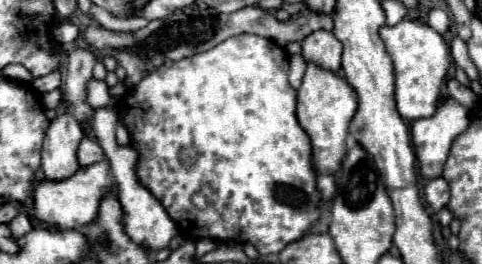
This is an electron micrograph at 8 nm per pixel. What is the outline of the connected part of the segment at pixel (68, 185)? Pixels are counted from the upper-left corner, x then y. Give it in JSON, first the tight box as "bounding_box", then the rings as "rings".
{"bounding_box":[28,161,114,231],"rings":[[[100,161],[100,163],[88,165],[88,167],[80,167],[72,177],[62,179],[62,181],[42,179],[32,189],[32,205],[28,207],[28,215],[38,219],[38,221],[44,221],[46,225],[58,227],[60,231],[80,229],[80,227],[84,227],[96,219],[100,199],[112,189],[112,185],[114,185],[114,181],[110,175],[108,161]]]}

